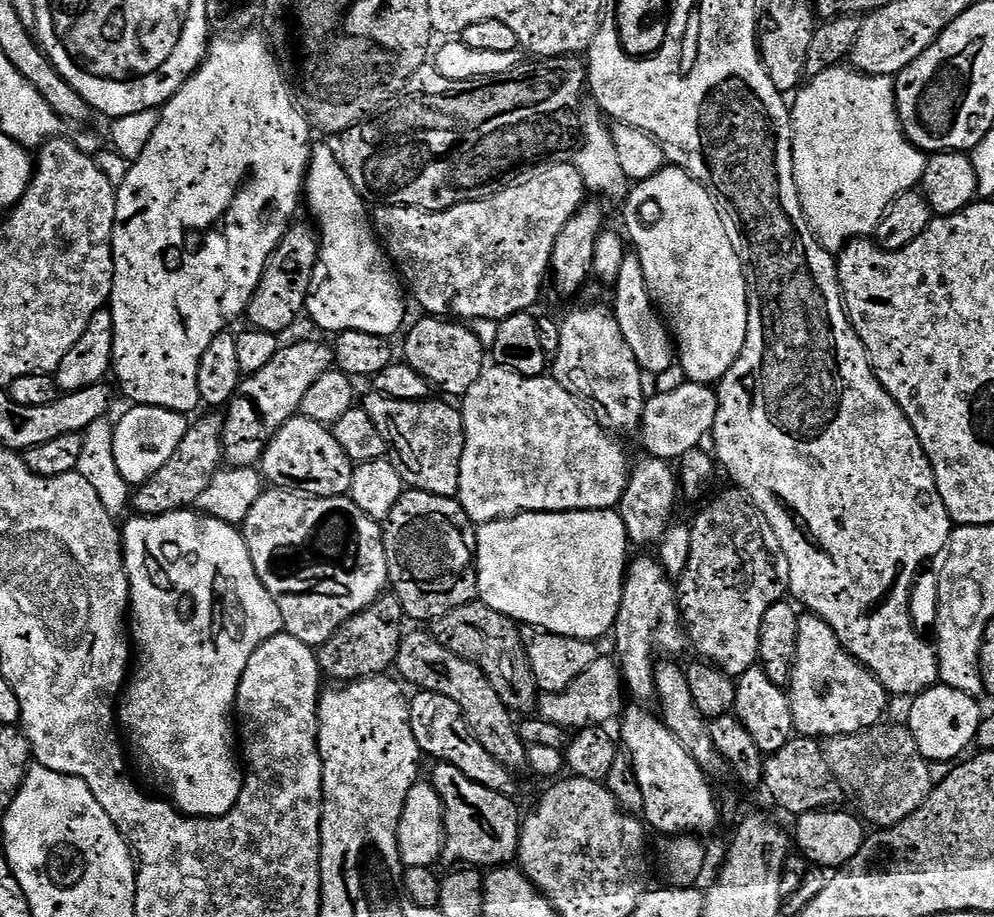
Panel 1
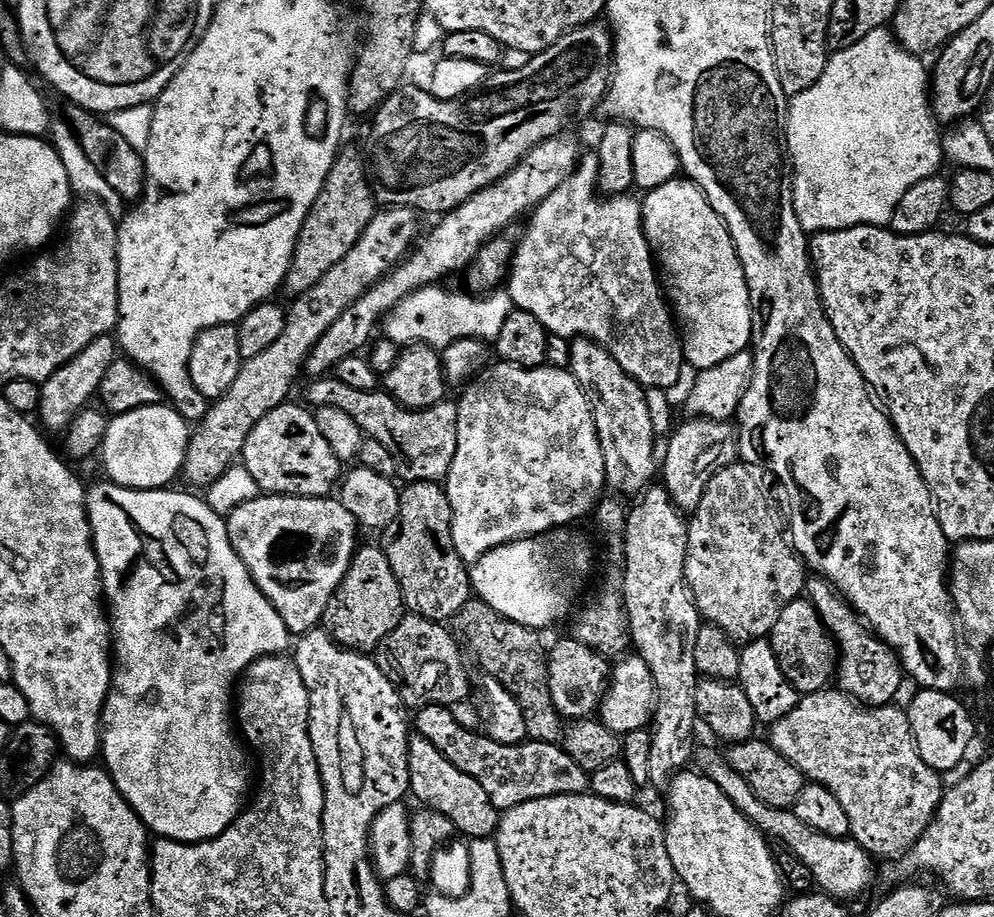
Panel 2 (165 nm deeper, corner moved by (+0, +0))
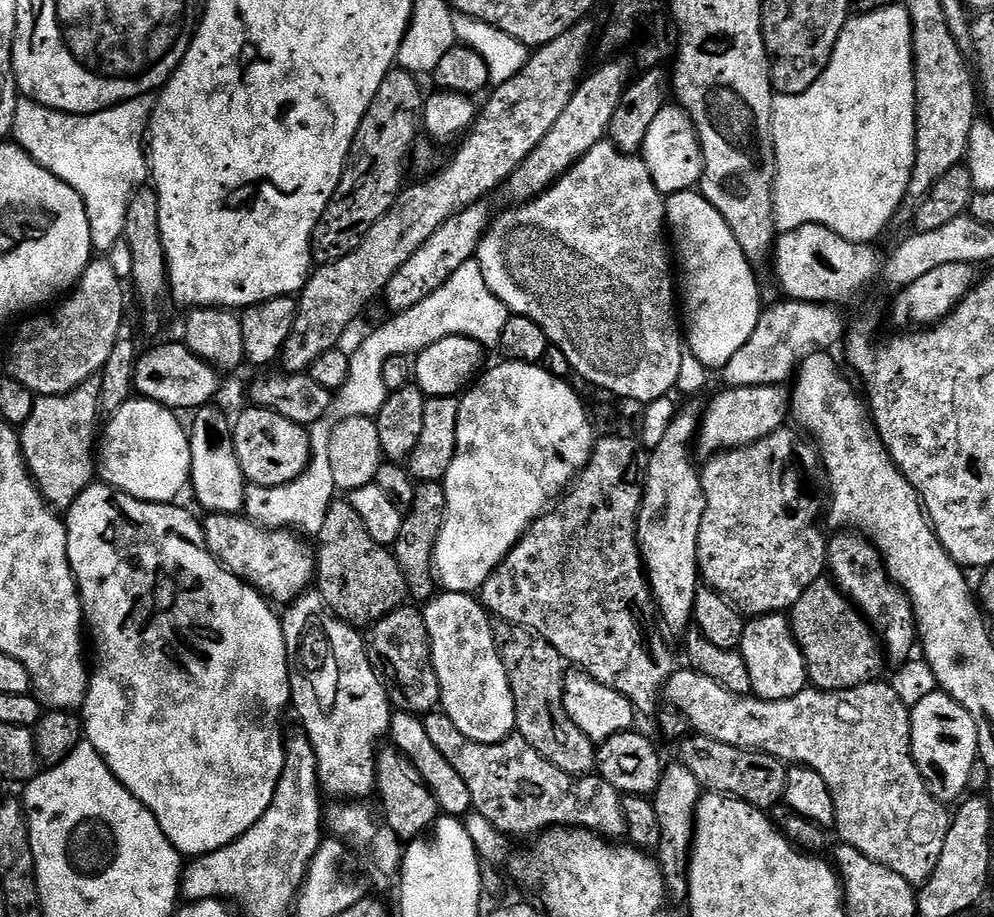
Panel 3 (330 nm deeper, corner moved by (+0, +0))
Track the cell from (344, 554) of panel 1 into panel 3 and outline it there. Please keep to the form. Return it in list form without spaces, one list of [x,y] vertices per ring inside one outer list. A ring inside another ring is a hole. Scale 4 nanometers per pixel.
[[[214,512],[205,515],[202,527],[208,550],[220,565],[244,583],[251,584],[269,601],[287,606],[309,591],[316,574],[316,548],[304,541],[307,539],[288,530],[262,530],[240,514],[227,516]]]

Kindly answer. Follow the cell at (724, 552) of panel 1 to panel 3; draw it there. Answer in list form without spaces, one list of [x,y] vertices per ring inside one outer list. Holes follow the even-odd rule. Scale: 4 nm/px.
[[[791,427],[779,428],[774,434],[762,438],[745,448],[730,448],[727,452],[720,452],[711,457],[708,464],[702,468],[702,483],[704,485],[704,513],[702,514],[702,526],[698,530],[698,550],[696,551],[696,566],[703,583],[707,587],[721,592],[730,603],[735,606],[741,614],[748,618],[757,616],[770,616],[773,614],[784,614],[792,609],[802,598],[802,594],[816,580],[825,575],[828,563],[828,540],[820,533],[816,525],[816,519],[821,519],[822,504],[812,497],[812,488],[824,488],[826,484],[826,473],[824,465],[818,455],[817,449],[811,443],[803,444],[796,440],[796,436],[790,430]]]

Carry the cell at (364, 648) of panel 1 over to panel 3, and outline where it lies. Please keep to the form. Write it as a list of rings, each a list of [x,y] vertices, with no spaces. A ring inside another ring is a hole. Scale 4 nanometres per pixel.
[[[337,499],[328,508],[326,518],[322,522],[322,530],[318,533],[318,540],[320,544],[318,543],[316,548],[314,584],[315,587],[320,587],[317,588],[318,595],[324,599],[324,605],[332,615],[357,630],[364,630],[405,603],[409,595],[408,584],[404,580],[395,555],[385,545],[374,542],[374,538],[370,538],[366,526],[362,526],[358,518],[358,510],[354,510],[354,506],[347,499]]]

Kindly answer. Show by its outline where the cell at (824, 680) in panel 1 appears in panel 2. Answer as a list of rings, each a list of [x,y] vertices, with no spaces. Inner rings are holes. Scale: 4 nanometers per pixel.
[[[813,575],[804,585],[803,595],[818,610],[818,618],[838,645],[838,688],[845,696],[870,708],[883,708],[893,703],[898,686],[906,673],[900,657],[879,636],[873,634],[852,605],[823,576]]]

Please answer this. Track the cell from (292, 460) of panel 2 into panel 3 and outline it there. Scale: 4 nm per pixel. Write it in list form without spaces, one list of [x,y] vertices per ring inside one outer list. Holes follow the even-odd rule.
[[[248,406],[240,417],[235,417],[232,441],[245,481],[263,488],[294,482],[308,469],[308,464],[312,461],[312,437],[309,429],[265,408]]]

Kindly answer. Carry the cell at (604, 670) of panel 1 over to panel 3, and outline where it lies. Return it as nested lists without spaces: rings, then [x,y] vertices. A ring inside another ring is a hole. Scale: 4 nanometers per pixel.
[[[673,671],[664,686],[663,695],[673,709],[688,721],[691,731],[726,746],[764,752],[781,762],[791,762],[822,774],[822,782],[830,790],[836,811],[834,832],[843,843],[866,854],[874,862],[886,866],[894,874],[906,878],[913,886],[924,884],[938,866],[942,842],[946,842],[950,812],[928,792],[912,756],[912,717],[910,708],[892,688],[891,683],[873,682],[845,692],[821,692],[811,686],[789,700],[758,700],[751,694],[729,691],[703,672]]]

